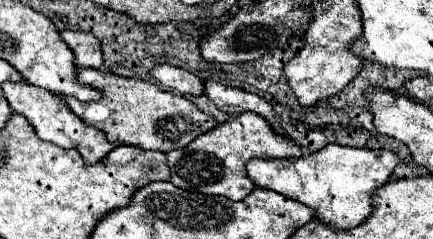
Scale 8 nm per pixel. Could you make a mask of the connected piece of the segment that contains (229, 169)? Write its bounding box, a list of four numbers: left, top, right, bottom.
[166,113,302,201]

